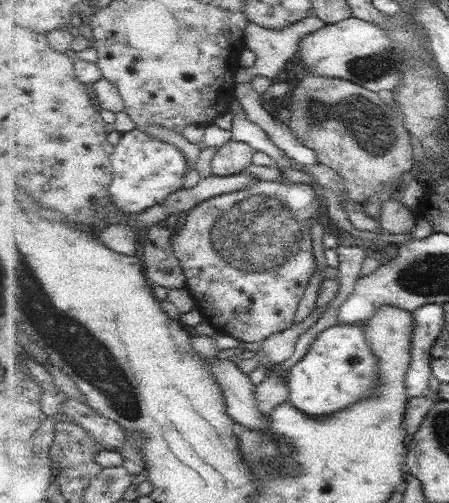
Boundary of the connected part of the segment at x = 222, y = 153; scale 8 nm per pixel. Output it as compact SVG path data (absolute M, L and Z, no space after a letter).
M233 139L216 154L213 161L215 175L230 176L246 171L254 163L256 150L250 143Z

